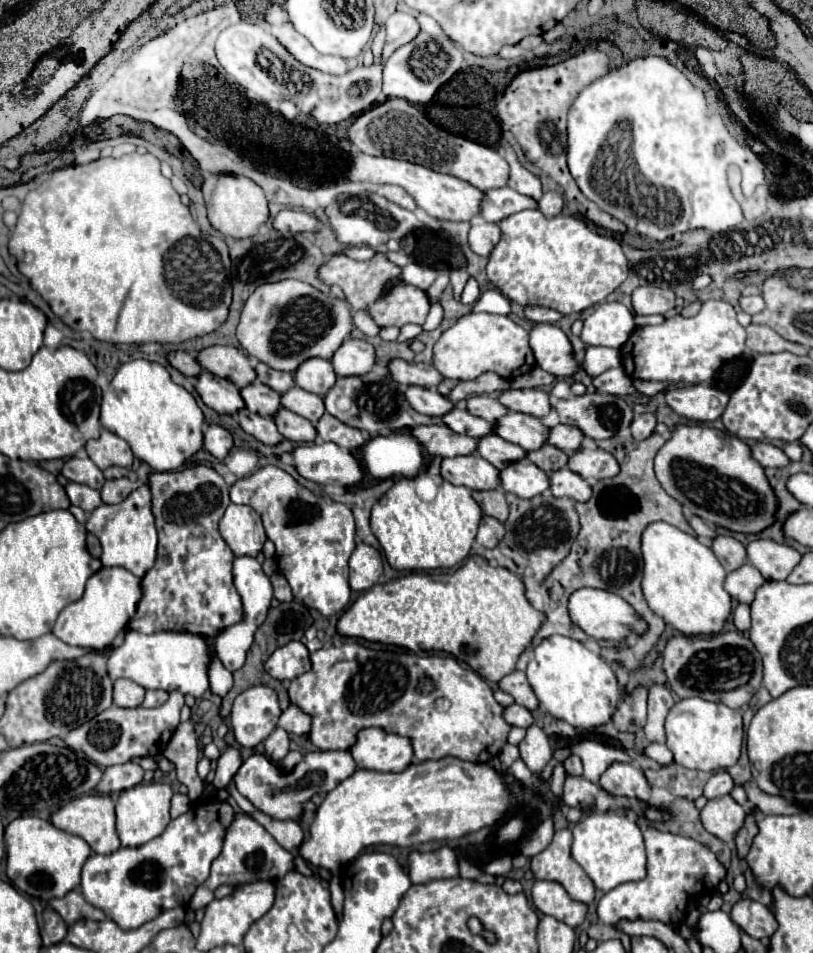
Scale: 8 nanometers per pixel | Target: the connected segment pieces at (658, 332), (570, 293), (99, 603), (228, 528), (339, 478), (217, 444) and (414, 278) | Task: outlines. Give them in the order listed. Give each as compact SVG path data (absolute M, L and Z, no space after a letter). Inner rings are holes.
M704 301L700 313L694 315L694 317L674 315L674 317L666 319L662 325L638 327L632 333L632 337L626 341L626 345L622 345L620 351L622 351L622 365L624 365L626 373L632 379L648 379L648 381L668 381L668 383L692 385L692 383L712 379L712 375L716 373L716 369L724 361L742 355L744 341L746 341L746 331L736 321L734 307L730 303L726 303L726 301Z
M526 209L522 213L510 215L506 221L500 221L498 225L502 229L502 239L490 253L486 273L504 297L508 297L514 303L520 303L522 307L540 305L560 311L562 315L574 315L584 311L586 307L604 303L606 297L614 289L618 289L628 277L628 261L622 251L622 245L612 237L602 237L590 231L576 217L546 217L538 209Z
M104 567L86 583L82 599L66 605L58 615L58 621L52 633L74 647L84 649L102 649L110 645L116 635L126 627L126 621L134 615L138 597L142 597L140 579L122 567Z
M236 503L228 505L220 521L220 535L236 557L240 555L256 557L266 541L260 515L250 505L236 505Z
M308 443L292 449L296 471L314 483L354 485L362 479L358 459L334 443Z
M208 425L204 431L204 449L216 459L224 459L232 449L232 435L222 425Z
M408 263L404 269L402 269L402 277L406 283L412 283L412 285L418 285L420 289L428 289L434 279L436 279L438 271L432 269L432 267L424 267L424 265L418 265L418 263Z

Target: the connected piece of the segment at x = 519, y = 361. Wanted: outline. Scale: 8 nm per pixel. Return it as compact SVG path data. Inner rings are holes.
M468 313L460 317L434 345L434 367L446 379L476 379L484 371L494 371L500 377L516 377L534 367L534 355L528 343L528 331L516 325L506 315Z

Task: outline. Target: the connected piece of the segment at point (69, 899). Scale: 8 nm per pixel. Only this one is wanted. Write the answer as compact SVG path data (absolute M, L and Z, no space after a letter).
M72 889L70 893L66 893L66 895L60 897L60 899L52 899L50 905L52 905L52 909L54 909L56 913L60 913L60 917L62 917L68 925L72 925L72 923L78 921L78 919L94 919L94 921L104 921L104 919L106 919L104 911L88 905L78 889Z

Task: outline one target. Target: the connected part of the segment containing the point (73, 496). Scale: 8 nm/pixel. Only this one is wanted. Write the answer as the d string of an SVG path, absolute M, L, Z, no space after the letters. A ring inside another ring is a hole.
M68 483L66 485L66 493L72 501L72 505L78 505L80 509L84 509L86 513L92 513L98 505L102 505L100 499L100 491L90 489L88 485L78 485L78 483Z

